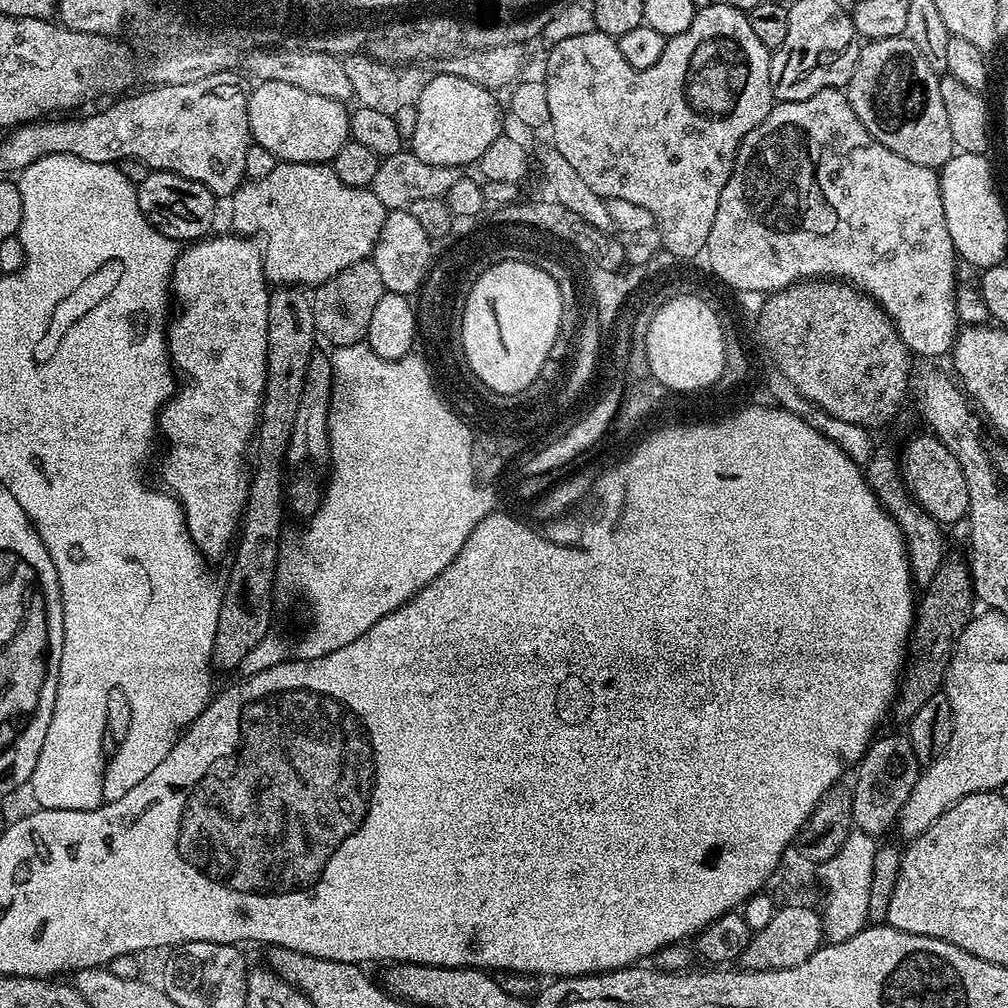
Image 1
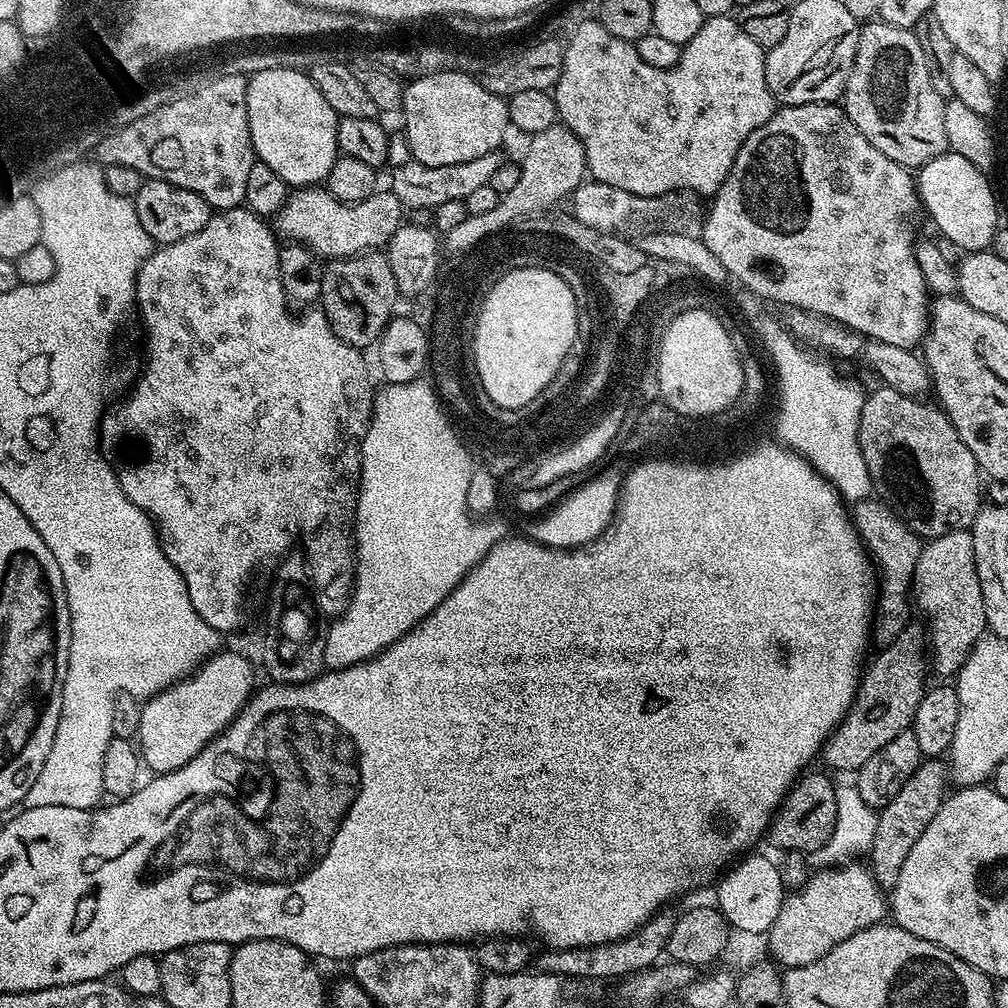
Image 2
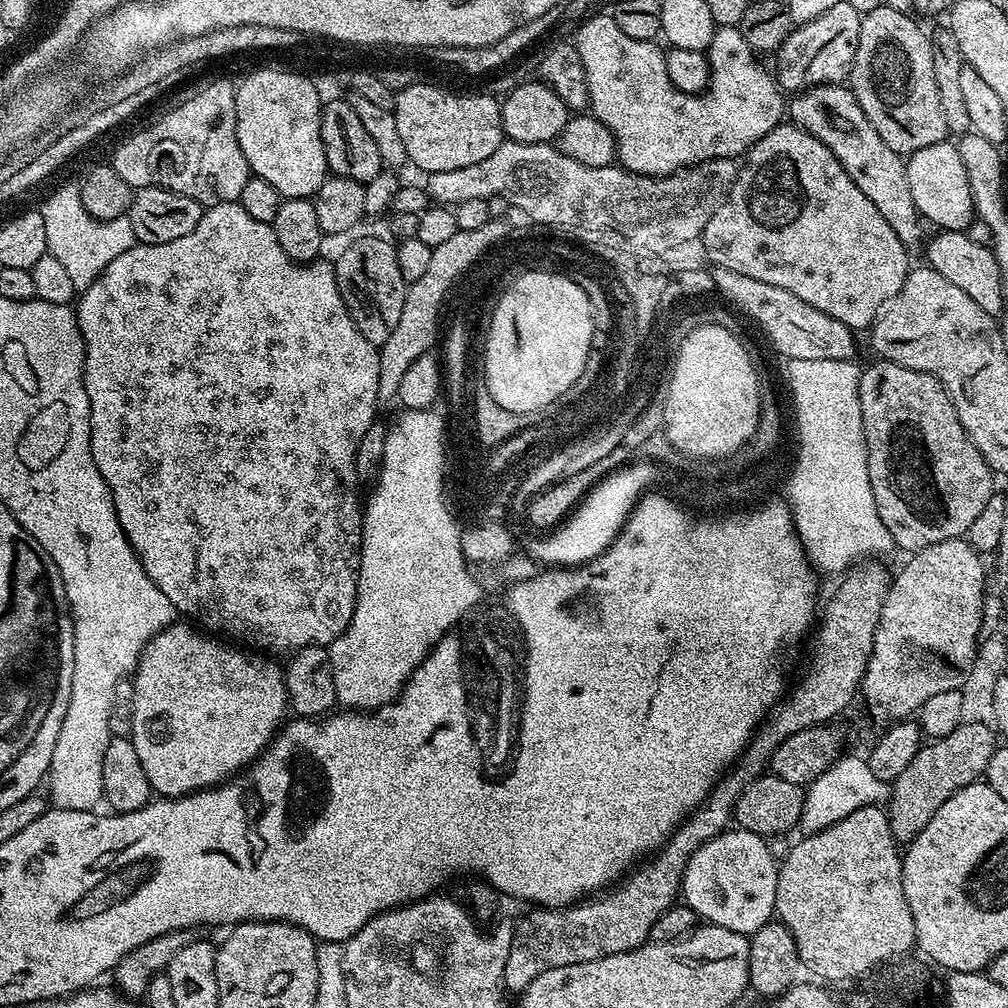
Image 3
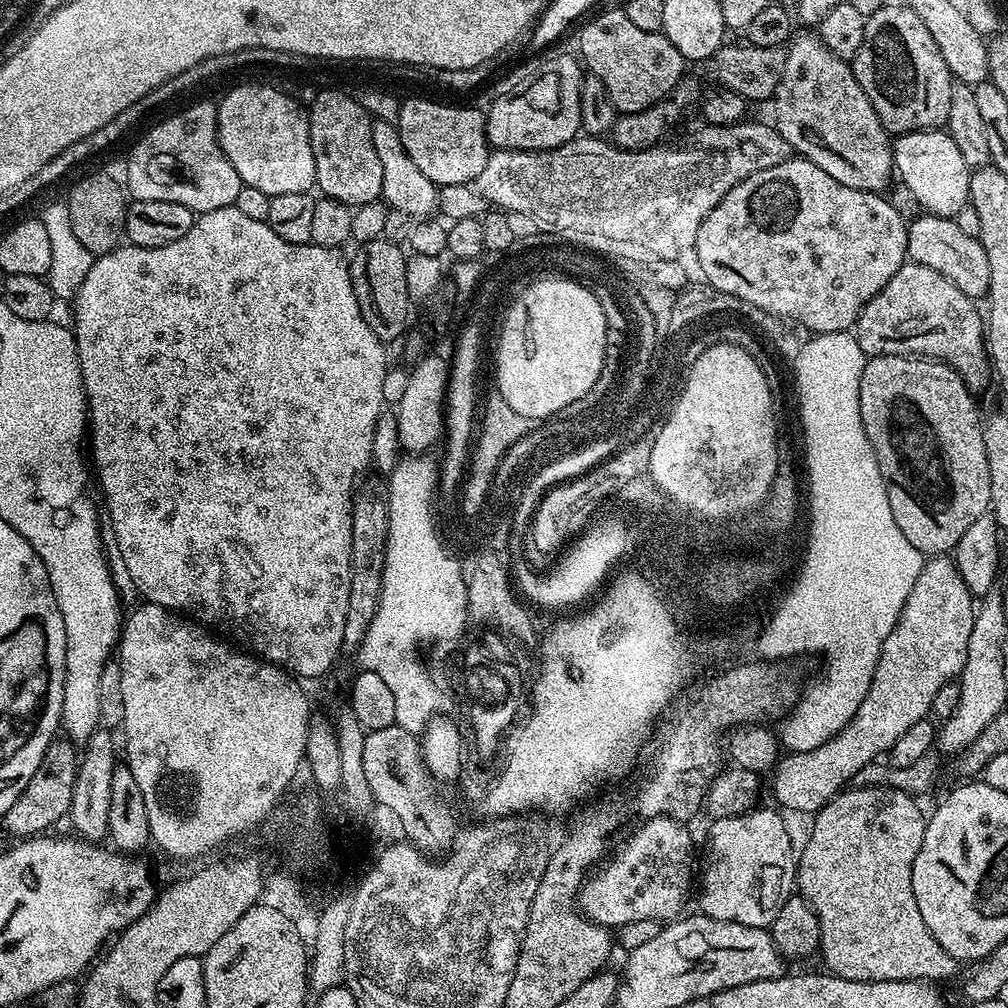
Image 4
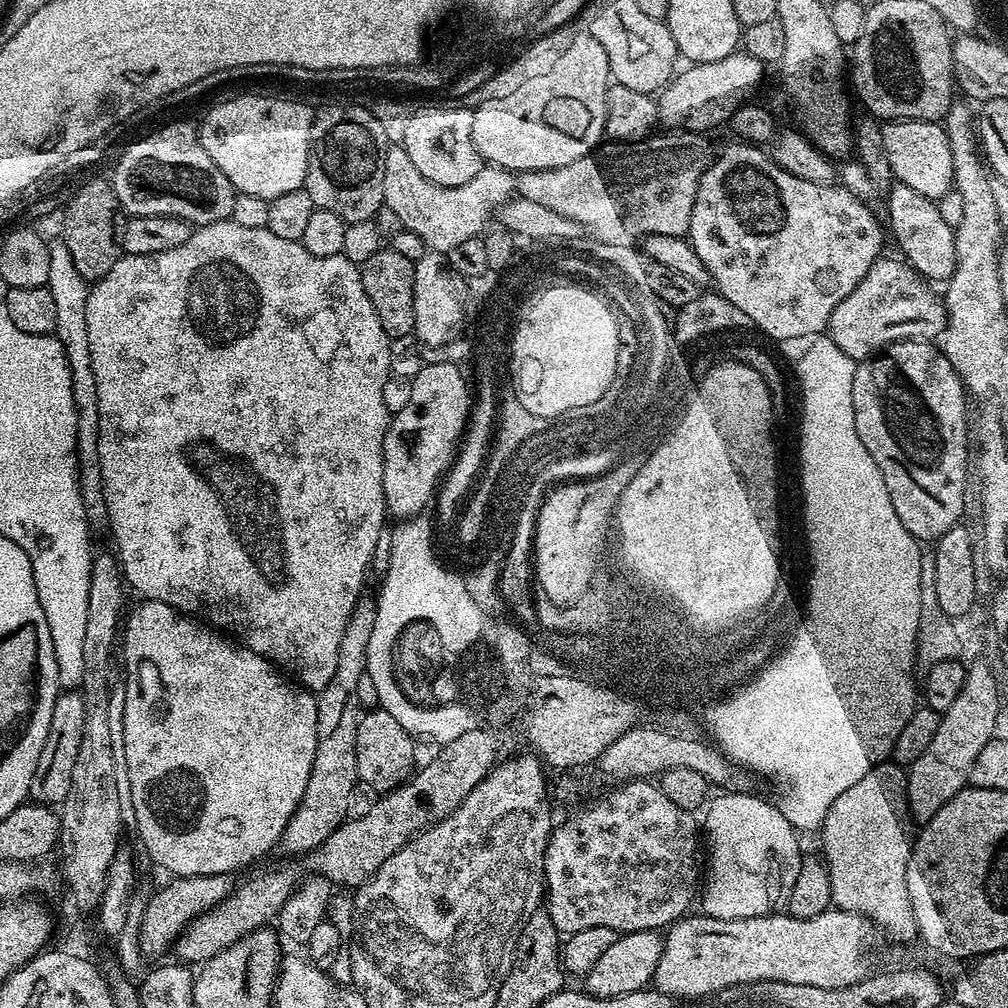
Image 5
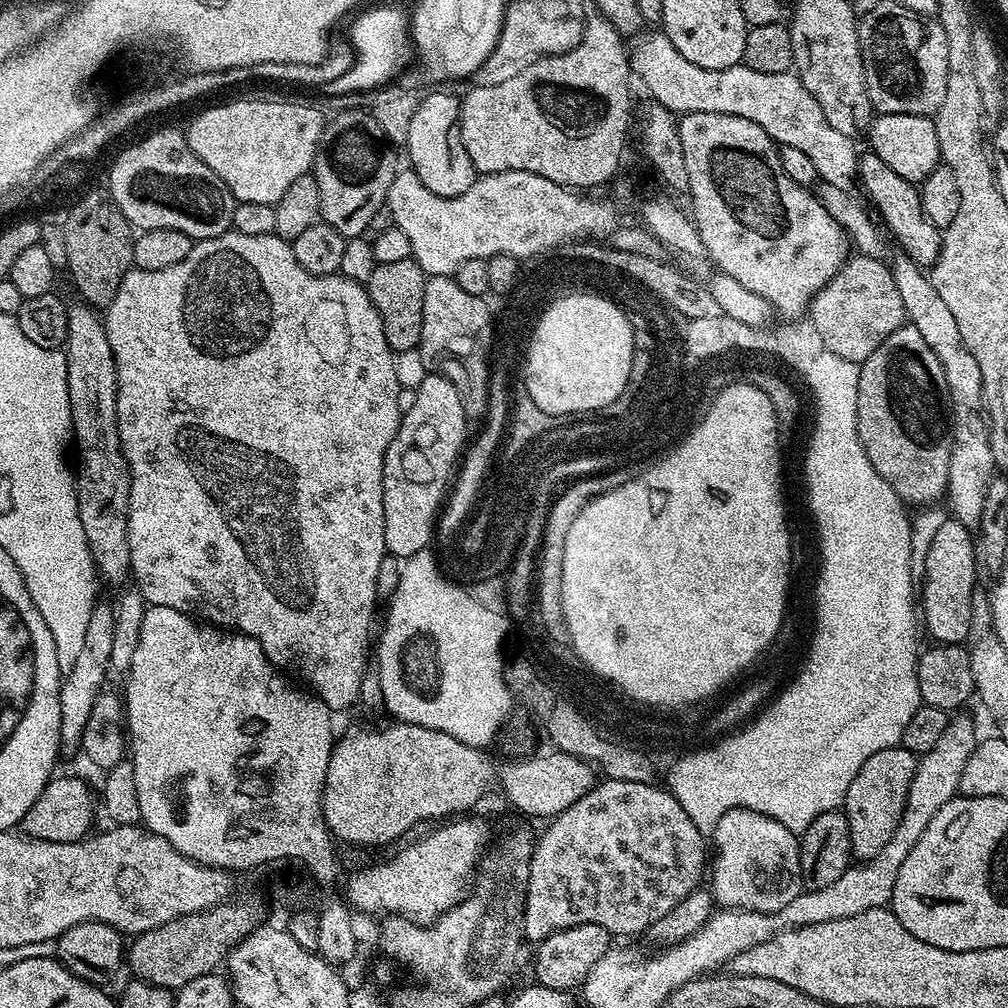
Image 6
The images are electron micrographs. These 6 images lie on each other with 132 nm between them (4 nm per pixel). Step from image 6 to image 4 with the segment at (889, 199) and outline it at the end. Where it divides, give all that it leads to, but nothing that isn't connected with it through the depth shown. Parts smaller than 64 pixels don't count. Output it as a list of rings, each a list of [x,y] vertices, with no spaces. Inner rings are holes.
[[[921,214],[911,221],[908,224],[908,260],[913,264],[930,266],[930,270],[938,270],[946,282],[954,282],[954,286],[972,300],[980,302],[987,297],[990,262],[986,258],[986,250],[980,239],[969,238],[953,217]]]

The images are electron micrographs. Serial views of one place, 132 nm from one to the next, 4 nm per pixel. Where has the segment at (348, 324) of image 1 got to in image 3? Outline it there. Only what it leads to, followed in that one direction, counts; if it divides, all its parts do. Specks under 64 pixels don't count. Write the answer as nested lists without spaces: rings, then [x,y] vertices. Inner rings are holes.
[[[364,236],[356,240],[337,260],[334,260],[338,290],[344,299],[346,310],[358,326],[362,338],[374,345],[382,345],[394,331],[406,300],[408,284],[398,270],[396,244],[380,236]]]

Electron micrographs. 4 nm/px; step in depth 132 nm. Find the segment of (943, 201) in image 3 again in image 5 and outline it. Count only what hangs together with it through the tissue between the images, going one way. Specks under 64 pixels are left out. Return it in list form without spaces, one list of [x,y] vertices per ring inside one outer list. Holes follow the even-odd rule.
[[[930,120],[888,122],[881,132],[886,158],[899,183],[910,186],[910,190],[918,190],[918,194],[934,201],[953,191],[950,142],[947,131],[939,123]]]

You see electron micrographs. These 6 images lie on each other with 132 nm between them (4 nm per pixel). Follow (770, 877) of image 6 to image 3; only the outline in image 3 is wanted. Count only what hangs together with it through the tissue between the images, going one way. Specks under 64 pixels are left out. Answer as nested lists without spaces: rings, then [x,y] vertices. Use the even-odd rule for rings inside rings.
[[[730,828],[721,831],[710,842],[704,843],[691,856],[684,871],[681,897],[683,903],[695,910],[697,917],[703,921],[720,925],[724,929],[734,930],[735,933],[751,936],[762,926],[768,924],[768,921],[775,915],[778,872],[779,863],[771,854],[765,837],[741,828]]]

